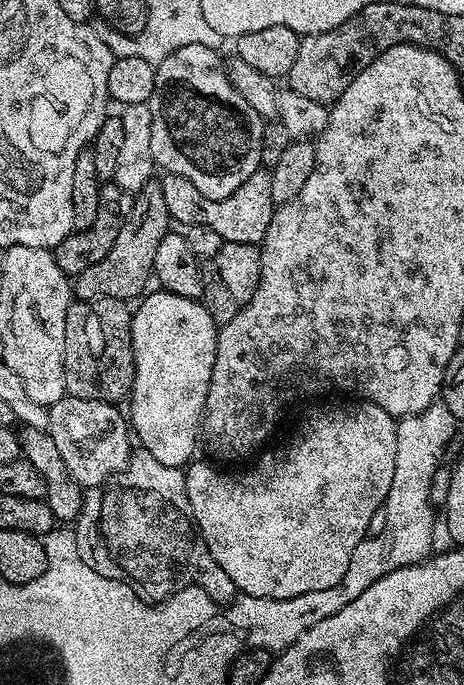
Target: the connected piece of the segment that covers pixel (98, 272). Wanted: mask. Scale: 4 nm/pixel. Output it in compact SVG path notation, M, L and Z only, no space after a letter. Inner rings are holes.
M150 183L142 191L135 193L130 218L126 218L122 230L118 230L118 238L114 238L114 246L110 246L106 258L102 258L102 262L94 262L94 266L89 266L82 270L82 274L74 277L75 299L96 300L100 296L105 296L132 302L143 297L149 287L148 280L150 284L154 276L154 253L158 251L158 245L168 231L170 217L166 210L166 198L162 198L159 183Z

